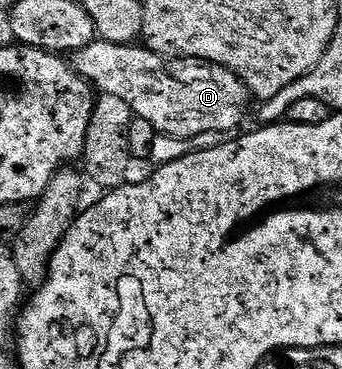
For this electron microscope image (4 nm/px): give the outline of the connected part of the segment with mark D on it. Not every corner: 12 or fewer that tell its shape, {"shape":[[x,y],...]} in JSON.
{"shape":[[92,40],[72,57],[159,134],[229,132],[251,104],[209,60]]}

